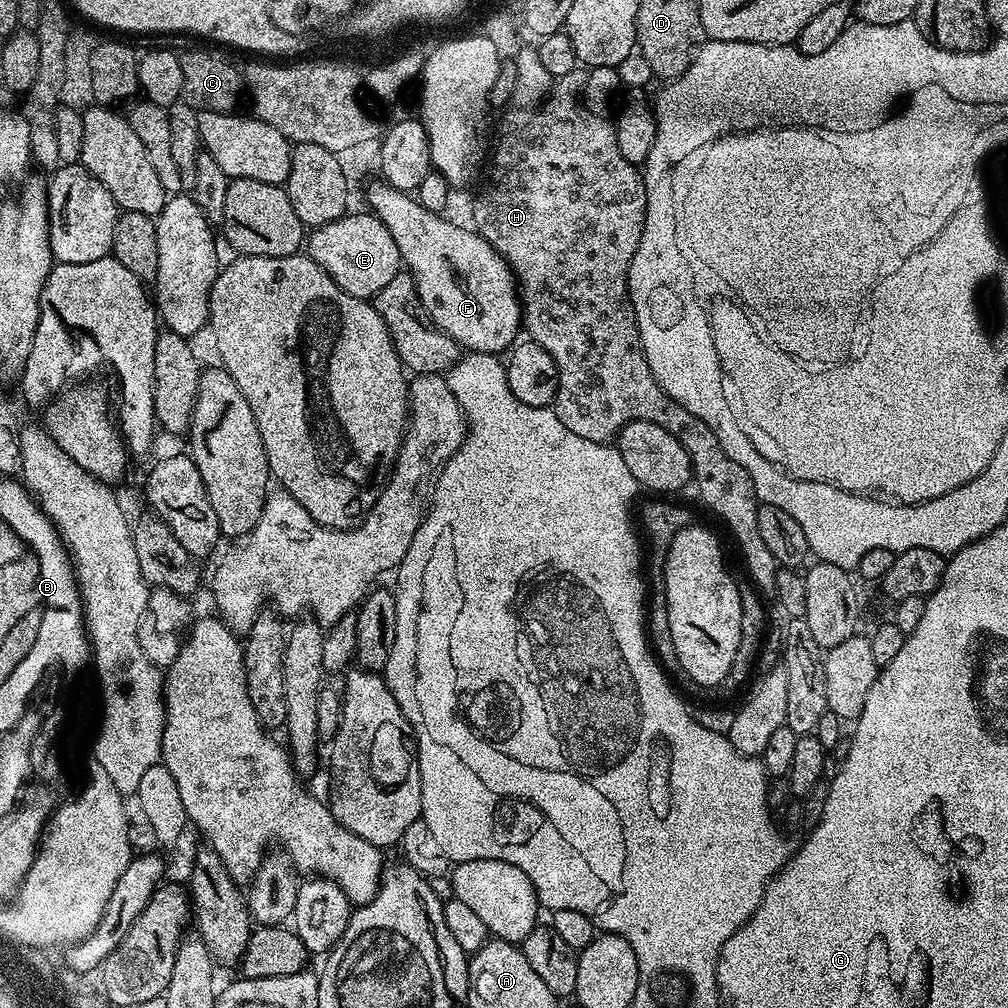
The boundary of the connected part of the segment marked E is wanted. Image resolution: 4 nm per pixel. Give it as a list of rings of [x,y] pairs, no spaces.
[[[349,211],[334,222],[326,222],[320,228],[311,229],[306,240],[307,255],[312,257],[330,278],[346,294],[359,300],[371,301],[402,271],[402,261],[398,245],[390,235],[390,230],[371,211]]]

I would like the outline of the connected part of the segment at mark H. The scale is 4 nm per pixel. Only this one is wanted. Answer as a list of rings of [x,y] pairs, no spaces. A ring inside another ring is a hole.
[[[578,66],[574,70],[570,70],[570,74],[559,77],[553,83],[551,94],[539,108],[516,106],[501,115],[505,116],[501,118],[500,125],[496,128],[496,153],[493,156],[491,153],[490,156],[492,169],[488,172],[488,181],[481,186],[480,193],[476,196],[476,205],[472,208],[473,222],[471,221],[471,223],[474,225],[475,231],[479,232],[482,238],[486,238],[486,242],[490,242],[490,246],[494,250],[498,250],[498,254],[502,254],[504,261],[512,267],[512,275],[518,281],[518,292],[522,297],[522,328],[527,339],[538,342],[538,346],[542,346],[542,350],[546,350],[546,354],[550,354],[550,358],[554,358],[554,366],[558,366],[560,381],[558,382],[558,394],[554,401],[554,411],[562,422],[562,426],[566,426],[566,430],[578,434],[578,438],[590,438],[590,442],[598,442],[599,444],[615,441],[616,433],[620,431],[620,428],[632,420],[654,422],[658,426],[662,426],[662,430],[670,430],[670,434],[674,434],[674,438],[678,438],[678,442],[682,442],[682,446],[686,446],[686,454],[690,454],[693,477],[704,483],[705,506],[732,531],[732,536],[736,539],[741,554],[744,555],[744,564],[748,567],[751,578],[764,595],[768,598],[773,597],[776,593],[779,565],[774,554],[770,554],[766,541],[762,539],[762,533],[758,531],[760,504],[756,499],[754,482],[750,482],[750,474],[746,474],[746,470],[742,466],[738,466],[738,462],[734,462],[734,458],[730,458],[730,454],[726,454],[726,450],[722,450],[722,442],[718,442],[718,438],[714,438],[714,430],[710,430],[710,426],[706,426],[706,422],[702,422],[702,418],[694,418],[694,414],[690,414],[690,410],[678,406],[678,402],[674,402],[674,398],[667,396],[662,390],[662,386],[658,386],[658,382],[644,357],[644,350],[640,347],[638,326],[634,318],[632,303],[628,297],[628,271],[630,270],[630,262],[634,258],[634,250],[638,250],[638,242],[642,238],[642,226],[646,218],[646,186],[641,169],[637,165],[626,162],[622,150],[618,150],[615,127],[605,117],[594,114],[584,105],[582,97],[587,77],[587,71]]]

